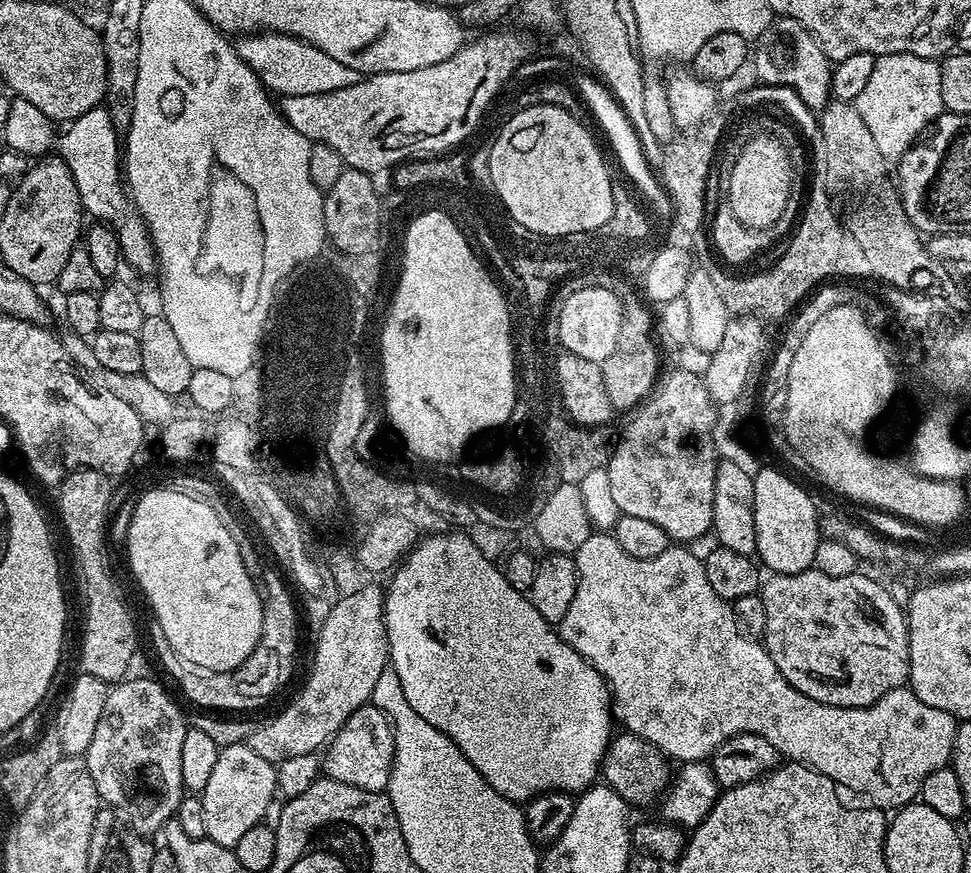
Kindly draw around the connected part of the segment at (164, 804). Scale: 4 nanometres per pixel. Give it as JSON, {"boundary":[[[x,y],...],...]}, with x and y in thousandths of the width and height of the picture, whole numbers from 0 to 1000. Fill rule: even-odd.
{"boundary":[[[129,778],[112,792],[105,822],[89,863],[102,915],[127,943],[145,955],[164,954],[189,916],[187,845],[195,830],[185,811],[161,779]]]}

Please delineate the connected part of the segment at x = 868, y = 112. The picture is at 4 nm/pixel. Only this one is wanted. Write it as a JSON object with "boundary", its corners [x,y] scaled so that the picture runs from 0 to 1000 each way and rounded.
{"boundary":[[[935,62],[903,65],[895,96],[880,118],[888,140],[899,155],[905,175],[912,183],[925,183],[973,125],[968,73],[964,69]]]}

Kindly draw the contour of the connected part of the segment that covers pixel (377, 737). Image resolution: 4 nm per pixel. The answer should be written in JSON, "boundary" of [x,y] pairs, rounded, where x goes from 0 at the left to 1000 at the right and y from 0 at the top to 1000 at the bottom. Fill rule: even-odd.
{"boundary":[[[380,804],[338,849],[332,861],[332,884],[337,892],[369,900],[369,905],[395,907],[400,900],[405,868],[404,826],[392,811]]]}

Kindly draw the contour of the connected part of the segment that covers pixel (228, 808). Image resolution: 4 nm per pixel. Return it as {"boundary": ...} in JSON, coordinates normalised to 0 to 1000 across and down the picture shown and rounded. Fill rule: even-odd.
{"boundary":[[[253,850],[247,852],[232,851],[225,864],[225,873],[220,873],[220,883],[212,895],[209,907],[205,908],[208,928],[212,936],[212,959],[225,964],[225,969],[242,973],[245,960],[257,951],[257,946],[269,943],[280,921],[280,911],[285,911],[284,875],[279,871],[270,868],[270,864],[262,864],[262,859]]]}

